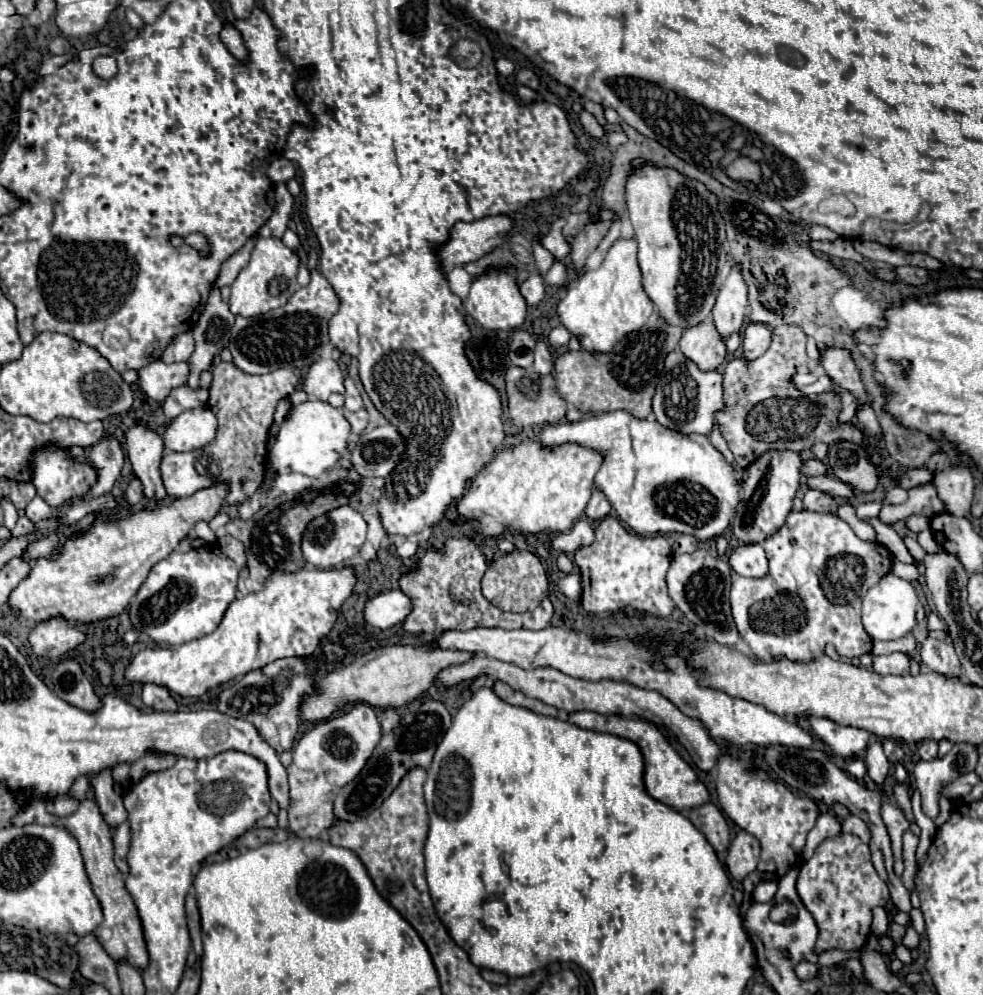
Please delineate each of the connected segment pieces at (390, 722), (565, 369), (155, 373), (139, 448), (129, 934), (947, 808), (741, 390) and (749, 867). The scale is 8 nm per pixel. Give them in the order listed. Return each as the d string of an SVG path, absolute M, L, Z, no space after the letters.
M385 709L385 711L379 715L379 723L381 723L383 733L389 733L389 731L393 731L393 729L399 725L399 715L395 713L395 709Z
M645 325L639 333L627 335L611 353L603 357L591 357L591 353L565 351L555 361L555 385L557 393L581 413L607 413L625 409L637 419L647 419L651 415L651 399L657 387L657 365L671 353L681 337L679 327Z
M153 361L151 365L139 371L139 385L147 397L163 401L173 389L185 385L187 377L189 377L189 363L167 365L163 361Z
M135 425L127 433L127 453L135 475L143 483L145 497L153 503L165 501L167 491L159 471L159 463L165 453L163 439L155 431L149 431L145 425Z
M85 799L79 803L79 809L69 815L69 817L57 817L51 815L47 809L35 809L35 801L31 801L27 807L23 807L19 813L15 813L11 817L11 825L15 827L23 827L29 823L39 823L39 825L61 825L65 829L69 829L75 839L81 845L81 855L85 859L85 869L89 875L89 881L93 885L93 893L97 895L101 907L103 907L103 923L99 925L99 929L95 929L93 934L101 943L103 951L113 959L113 961L127 961L131 967L143 971L147 969L149 963L149 953L147 953L147 945L143 939L143 927L141 927L141 919L135 907L135 901L131 897L131 893L125 887L123 875L119 873L115 861L113 861L113 841L111 841L111 827L103 821L99 807L93 799Z
M941 796L939 800L940 813L938 817L934 820L936 828L938 829L940 825L945 823L947 819L951 816L953 804L946 797Z
M781 325L771 335L771 345L755 361L733 359L723 369L723 399L727 409L719 413L717 423L723 439L727 441L731 453L735 455L737 467L745 469L759 455L771 449L791 449L803 451L811 449L815 443L835 443L835 441L853 441L863 443L863 431L855 429L851 423L837 423L841 403L837 395L823 393L813 399L803 397L793 385L791 377L797 367L811 365L811 359L805 351L807 337L799 327Z
M739 831L737 837L731 841L729 855L727 855L727 869L733 879L743 881L759 863L759 841L747 833Z

